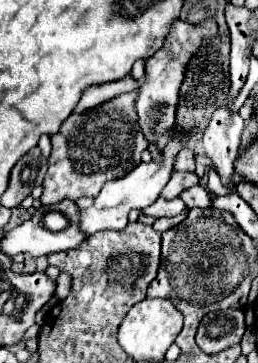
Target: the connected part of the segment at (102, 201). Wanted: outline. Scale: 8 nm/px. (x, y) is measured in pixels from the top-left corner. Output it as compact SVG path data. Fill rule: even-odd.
M180 130L178 134L174 134L168 144L160 150L160 160L150 160L150 162L142 162L138 164L134 170L130 170L124 178L116 178L116 180L108 180L104 184L104 188L100 190L100 194L94 198L94 204L86 210L80 210L80 220L78 220L78 228L82 234L92 236L100 230L124 230L126 222L128 222L128 214L134 208L146 208L150 206L162 192L162 188L166 186L166 182L170 180L170 174L174 170L174 160L178 156L178 152L186 146L188 138L194 134Z

